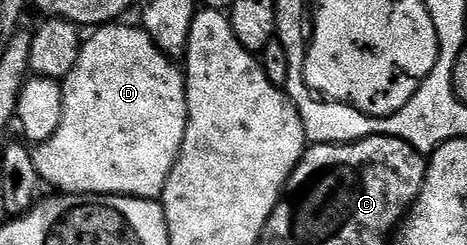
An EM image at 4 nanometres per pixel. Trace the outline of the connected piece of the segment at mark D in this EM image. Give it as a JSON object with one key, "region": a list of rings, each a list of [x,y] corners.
{"region":[[[113,22],[95,29],[92,37],[85,39],[80,45],[80,57],[70,70],[70,74],[62,81],[64,90],[64,105],[62,106],[62,122],[51,139],[43,141],[33,151],[32,156],[41,181],[45,185],[53,184],[53,189],[64,194],[79,194],[81,196],[137,196],[140,200],[156,200],[163,197],[164,187],[170,178],[170,170],[176,165],[176,159],[180,157],[182,142],[186,134],[186,122],[188,121],[188,107],[186,106],[186,86],[184,85],[185,73],[175,68],[173,61],[158,50],[158,46],[143,27],[131,28],[125,22]]]}

